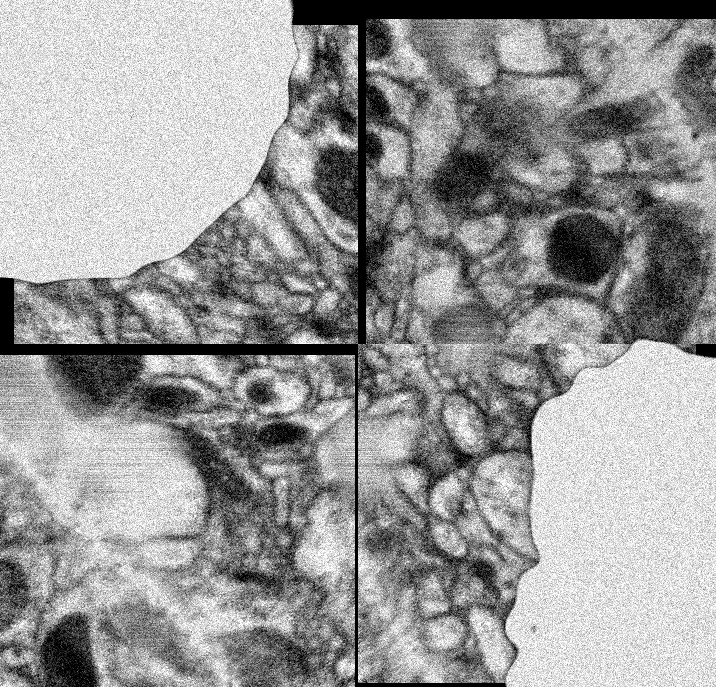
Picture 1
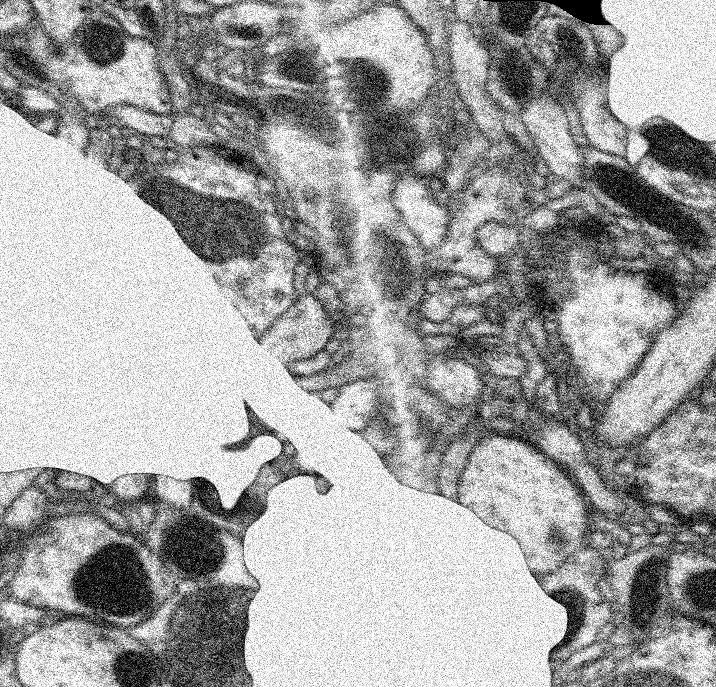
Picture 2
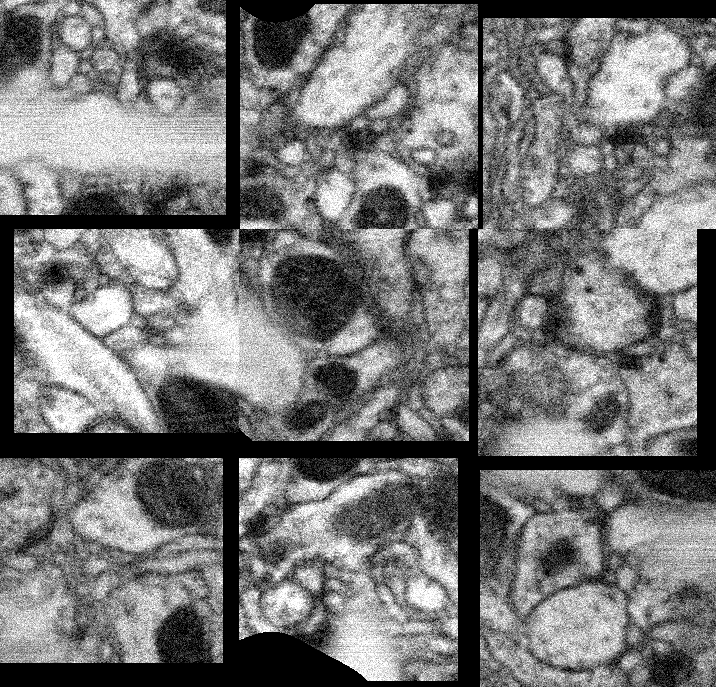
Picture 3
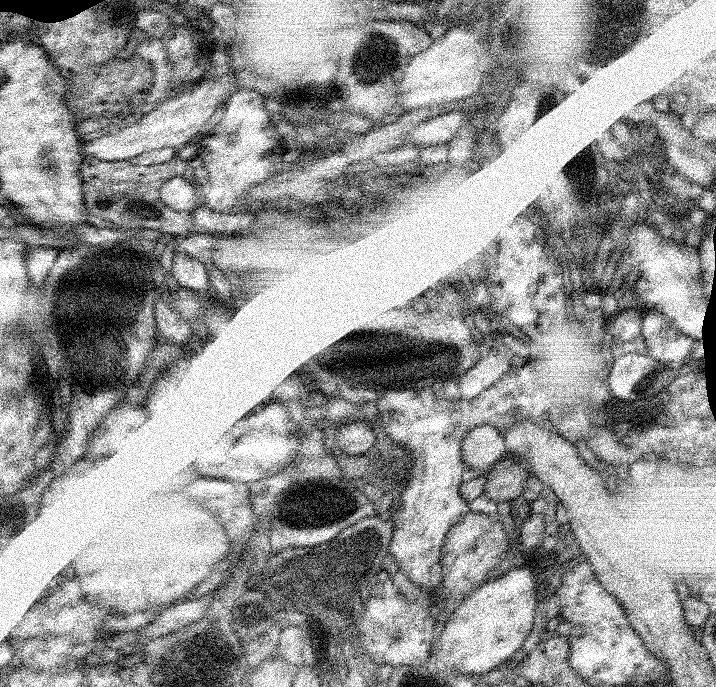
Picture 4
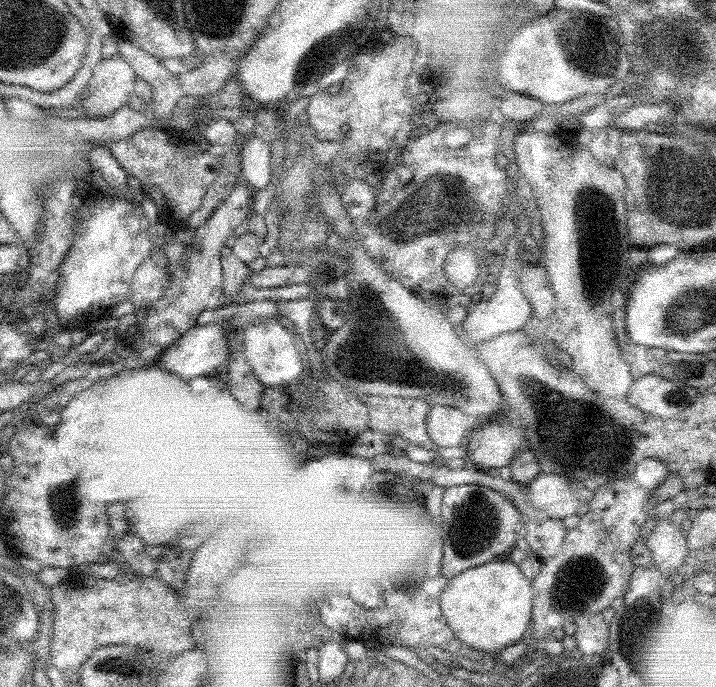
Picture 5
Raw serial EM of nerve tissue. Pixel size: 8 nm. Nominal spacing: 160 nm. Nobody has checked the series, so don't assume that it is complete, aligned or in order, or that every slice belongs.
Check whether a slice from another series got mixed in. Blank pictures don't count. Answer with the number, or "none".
none

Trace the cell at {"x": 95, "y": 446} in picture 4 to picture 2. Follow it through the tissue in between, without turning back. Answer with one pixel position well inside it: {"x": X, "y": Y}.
{"x": 455, "y": 382}

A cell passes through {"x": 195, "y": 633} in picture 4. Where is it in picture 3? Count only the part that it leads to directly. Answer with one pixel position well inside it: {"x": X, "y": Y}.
{"x": 669, "y": 391}

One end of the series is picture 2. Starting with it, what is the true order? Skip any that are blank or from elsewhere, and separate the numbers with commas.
2, 1, 5, 3, 4

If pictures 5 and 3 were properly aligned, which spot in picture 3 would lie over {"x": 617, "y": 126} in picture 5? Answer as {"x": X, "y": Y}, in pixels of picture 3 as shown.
{"x": 208, "y": 569}

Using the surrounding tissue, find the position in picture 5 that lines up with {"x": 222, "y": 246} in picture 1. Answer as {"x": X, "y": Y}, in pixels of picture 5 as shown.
{"x": 183, "y": 103}

